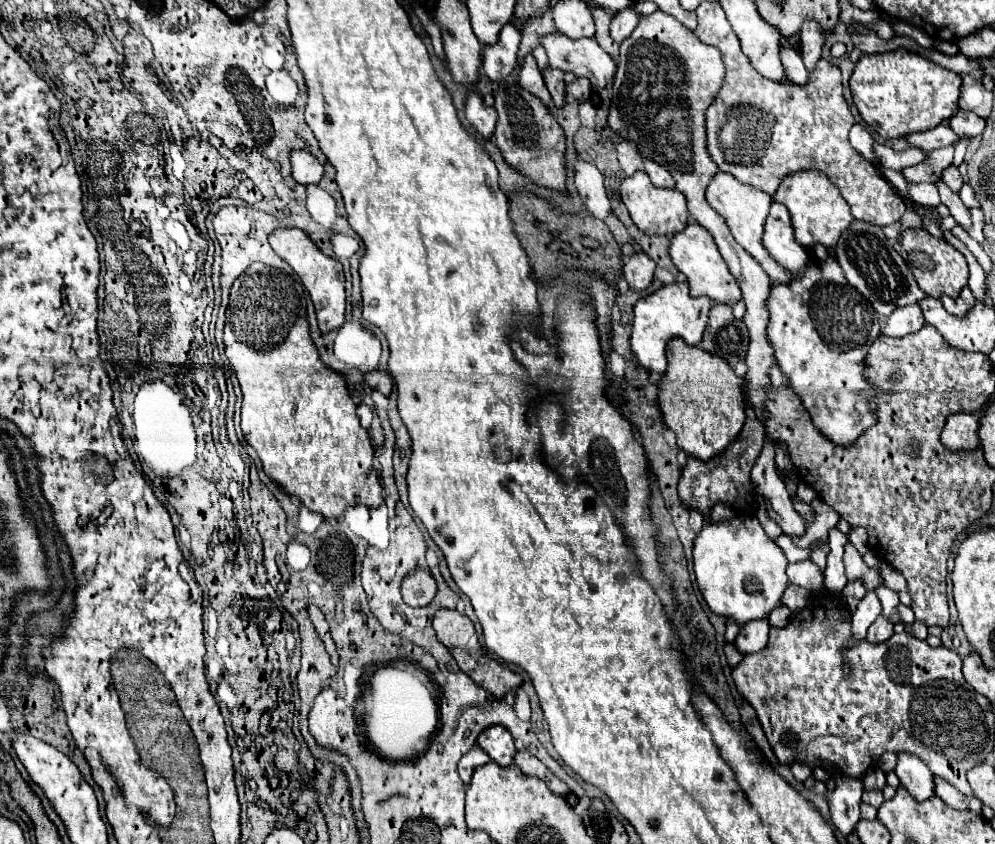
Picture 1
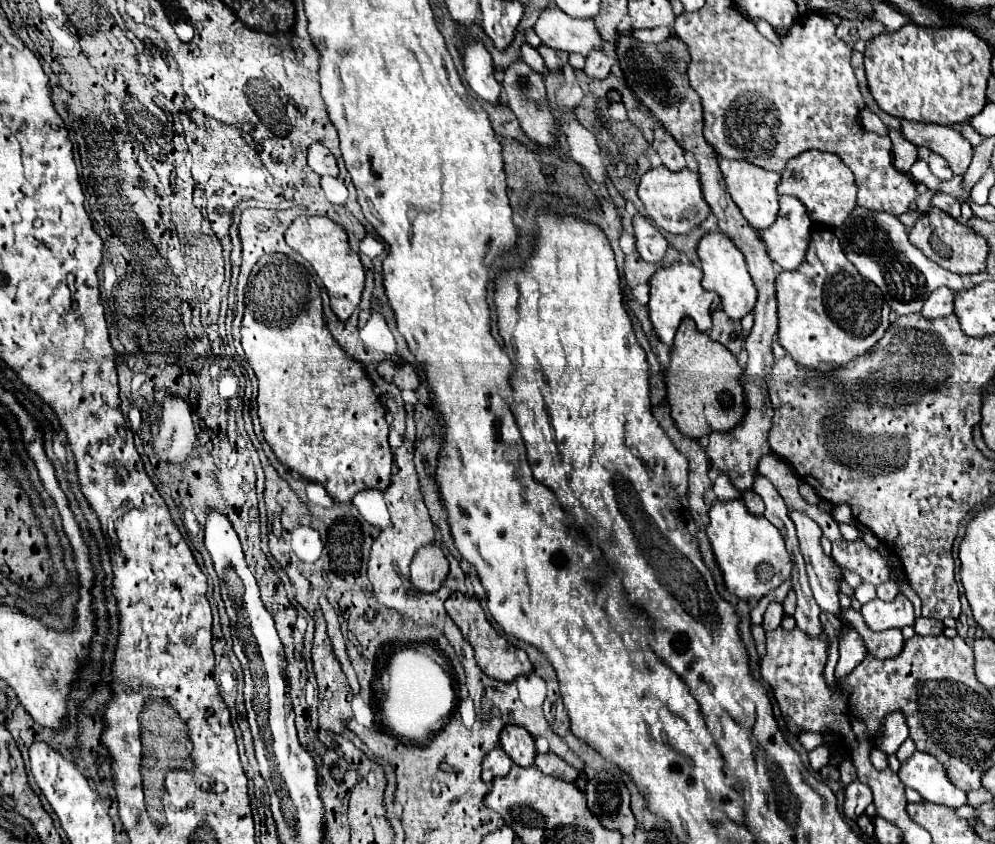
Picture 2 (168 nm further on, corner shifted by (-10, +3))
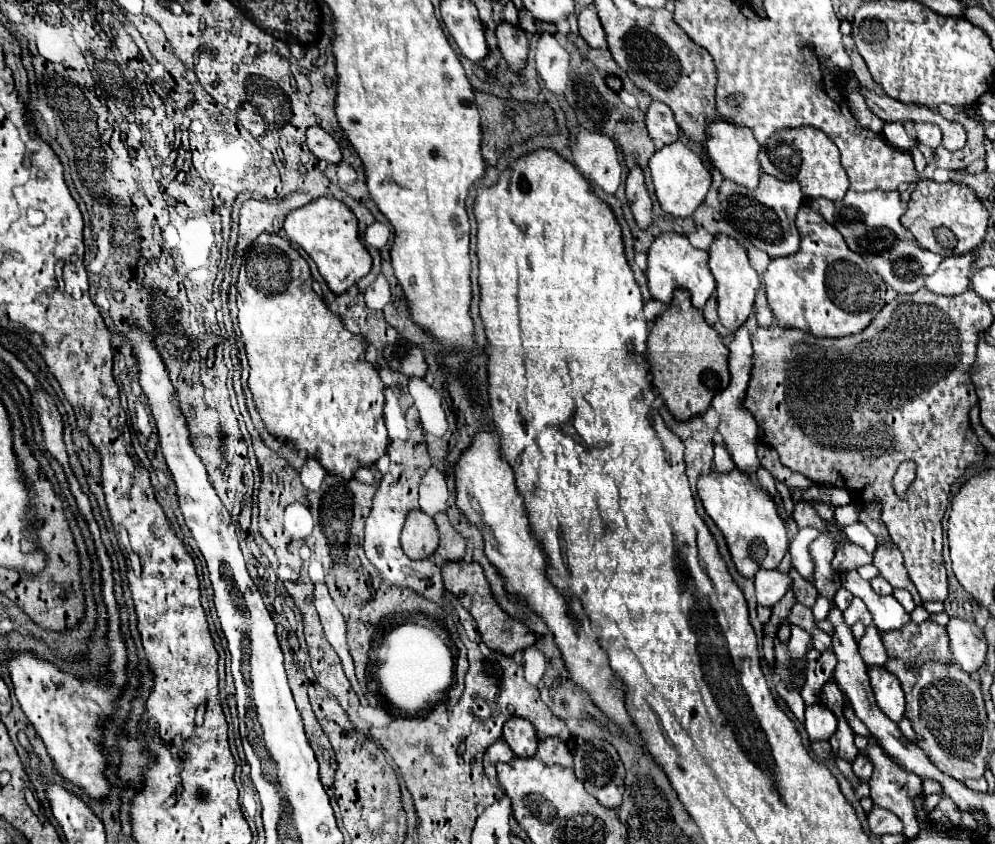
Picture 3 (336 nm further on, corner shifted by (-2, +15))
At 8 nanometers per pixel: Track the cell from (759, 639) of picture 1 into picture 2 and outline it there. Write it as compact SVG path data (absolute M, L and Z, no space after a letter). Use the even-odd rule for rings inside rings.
M772 601L772 603L768 605L768 609L766 609L766 613L764 613L764 623L762 623L762 627L764 627L766 631L774 631L774 629L780 625L782 617L784 617L784 607L782 607L782 603Z

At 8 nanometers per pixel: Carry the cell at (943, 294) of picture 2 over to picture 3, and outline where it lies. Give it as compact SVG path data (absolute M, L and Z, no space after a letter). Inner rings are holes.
M974 253L946 257L940 263L940 267L936 269L936 273L926 277L926 287L938 295L960 295L960 293L964 293L970 285L968 271L970 271L974 259L976 259Z

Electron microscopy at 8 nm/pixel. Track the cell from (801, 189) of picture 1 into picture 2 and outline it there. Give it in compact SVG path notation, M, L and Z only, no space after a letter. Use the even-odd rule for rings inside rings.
M816 149L804 151L786 163L778 183L778 193L798 197L806 205L810 219L820 225L842 225L842 221L856 207L856 185L852 171L846 169L838 155Z

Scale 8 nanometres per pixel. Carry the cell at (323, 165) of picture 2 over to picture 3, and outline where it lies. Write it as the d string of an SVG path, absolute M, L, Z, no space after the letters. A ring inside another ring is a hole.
M314 125L306 131L306 143L308 143L308 149L322 161L328 161L328 163L340 163L342 155L340 155L340 149L338 149L338 143L332 139L332 135L328 135L322 127Z

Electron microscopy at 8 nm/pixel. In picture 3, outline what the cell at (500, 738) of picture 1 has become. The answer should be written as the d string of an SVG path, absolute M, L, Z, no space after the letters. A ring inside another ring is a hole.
M512 717L502 729L502 739L518 757L534 757L536 753L536 729L526 719Z

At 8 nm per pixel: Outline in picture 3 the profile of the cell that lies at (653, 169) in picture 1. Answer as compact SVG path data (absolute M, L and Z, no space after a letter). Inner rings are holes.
M652 101L646 113L646 127L656 143L670 145L678 141L678 125L674 121L674 115L660 101Z

